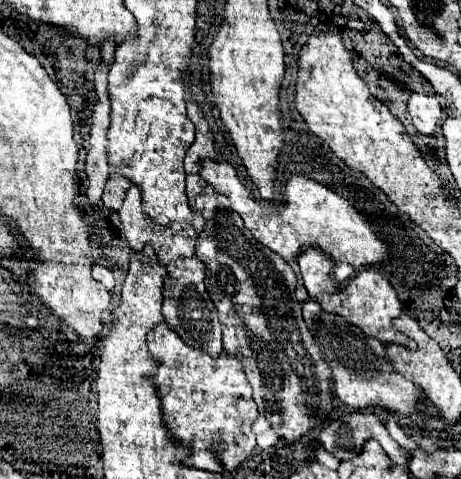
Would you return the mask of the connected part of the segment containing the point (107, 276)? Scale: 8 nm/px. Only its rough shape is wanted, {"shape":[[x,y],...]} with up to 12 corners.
{"shape":[[92,264],[92,276],[102,282],[110,292],[114,290],[114,274]]}

